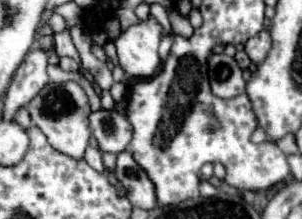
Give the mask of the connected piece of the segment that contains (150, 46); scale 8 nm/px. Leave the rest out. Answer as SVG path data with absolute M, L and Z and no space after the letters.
M150 17L148 21L128 27L116 39L114 45L118 53L118 65L124 69L128 77L148 79L158 73L160 35L162 35L160 23L154 17Z

